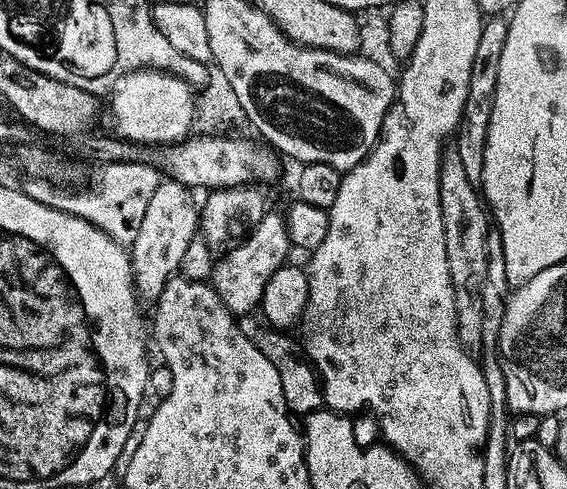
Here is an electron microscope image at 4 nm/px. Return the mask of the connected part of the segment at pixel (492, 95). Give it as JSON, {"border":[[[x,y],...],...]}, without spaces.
{"border":[[[504,17],[489,18],[484,24],[482,41],[478,45],[478,54],[474,61],[474,74],[470,76],[470,97],[466,97],[466,109],[460,122],[460,130],[454,136],[454,146],[458,157],[462,157],[466,177],[470,177],[470,181],[477,185],[483,184],[484,181],[486,141],[490,137],[490,125],[494,117],[498,73],[504,64],[508,24],[509,20]]]}

